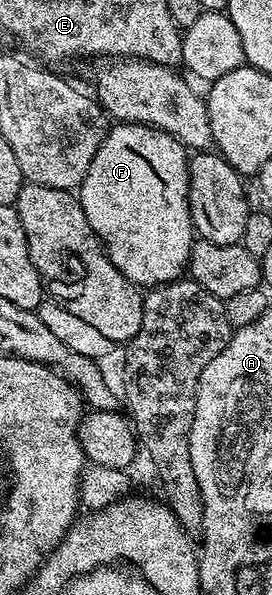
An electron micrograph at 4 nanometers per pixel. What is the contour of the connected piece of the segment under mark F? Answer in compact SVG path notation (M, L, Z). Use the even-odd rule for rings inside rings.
M119 122L108 131L107 136L97 150L97 154L93 154L93 166L89 166L89 174L85 174L83 183L77 189L79 205L85 210L85 218L89 218L89 226L93 226L93 230L99 236L99 242L102 244L103 249L107 251L107 257L111 259L113 266L117 266L117 270L121 270L121 274L125 274L125 278L129 278L144 289L150 290L156 284L167 284L170 280L180 279L184 275L191 259L193 225L191 223L191 207L187 197L189 194L188 163L188 149L184 147L177 137L149 125Z

